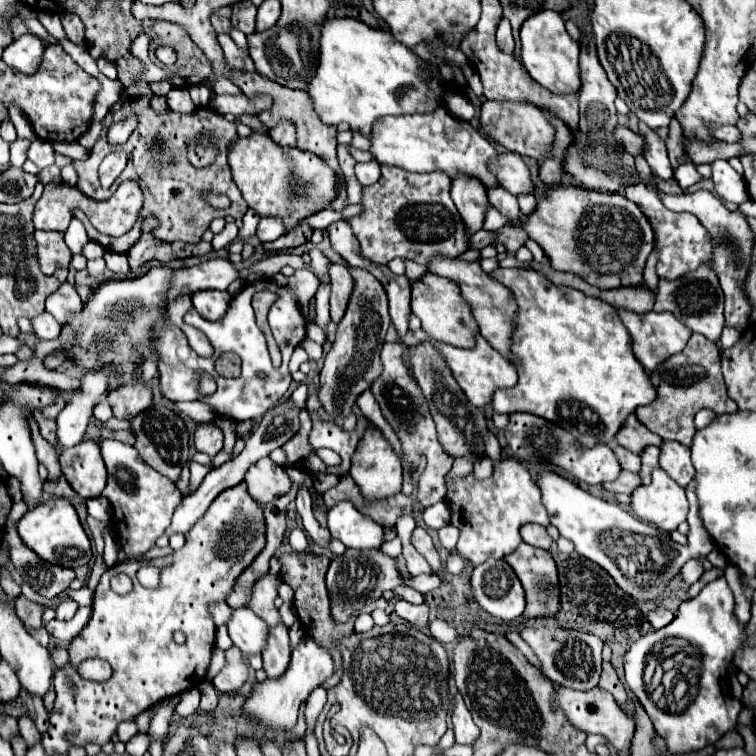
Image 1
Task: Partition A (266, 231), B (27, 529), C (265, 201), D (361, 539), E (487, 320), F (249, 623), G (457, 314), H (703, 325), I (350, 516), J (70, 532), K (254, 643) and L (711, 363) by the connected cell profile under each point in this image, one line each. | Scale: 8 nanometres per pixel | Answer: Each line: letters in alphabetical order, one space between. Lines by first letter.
A
B J
C
D I
E
F K
G
H
L

